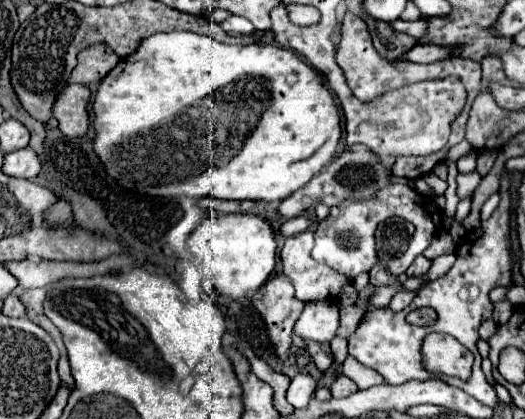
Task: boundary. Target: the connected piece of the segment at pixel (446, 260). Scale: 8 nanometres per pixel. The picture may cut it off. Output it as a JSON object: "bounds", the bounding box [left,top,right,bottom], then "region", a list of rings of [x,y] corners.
{"bounds":[428,255,456,281],"region":[[[442,255],[442,257],[434,259],[434,261],[432,261],[432,267],[430,267],[430,271],[428,271],[428,281],[434,281],[434,279],[446,275],[446,273],[450,271],[450,267],[454,265],[454,259],[456,259],[454,255]]]}

